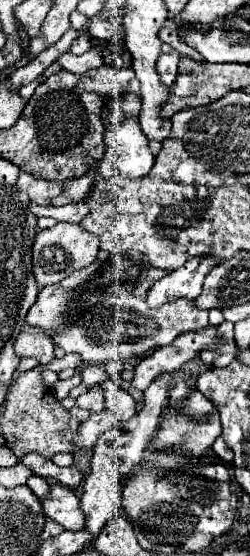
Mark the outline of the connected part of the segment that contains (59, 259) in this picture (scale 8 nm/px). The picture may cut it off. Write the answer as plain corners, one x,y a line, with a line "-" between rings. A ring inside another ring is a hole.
58,222
54,228
38,230
34,244
32,244
32,272
40,286
56,284
62,278
68,278
74,270
84,268
96,260
98,252
98,238
86,230
82,230
78,224

